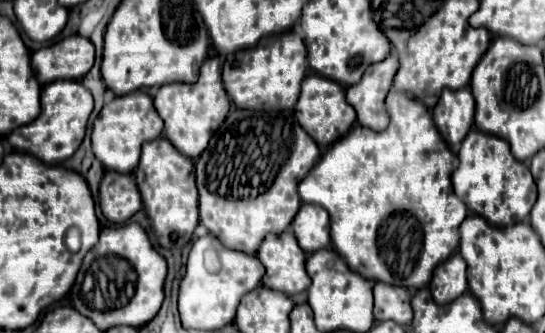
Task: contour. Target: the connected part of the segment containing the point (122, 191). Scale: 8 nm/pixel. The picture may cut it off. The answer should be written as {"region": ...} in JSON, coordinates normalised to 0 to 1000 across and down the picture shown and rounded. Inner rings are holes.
{"region":[[[193,514],[182,556],[182,622],[207,670],[229,670],[259,628],[259,586],[248,538],[233,520]]]}

